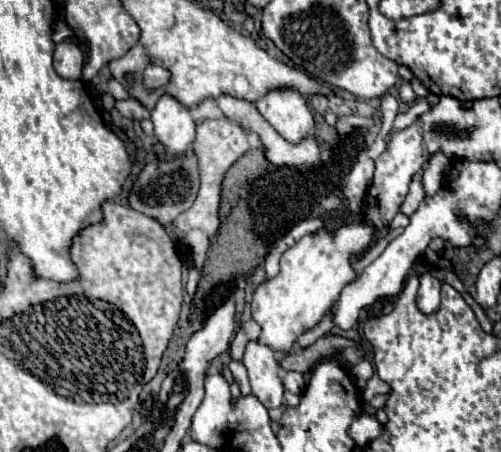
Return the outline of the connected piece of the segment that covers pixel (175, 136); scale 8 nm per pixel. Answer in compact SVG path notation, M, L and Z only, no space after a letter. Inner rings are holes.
M162 94L152 110L154 134L172 154L184 154L196 136L196 124L186 106L170 94Z

